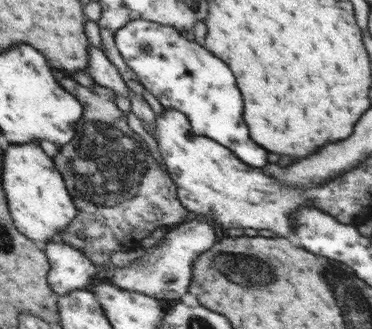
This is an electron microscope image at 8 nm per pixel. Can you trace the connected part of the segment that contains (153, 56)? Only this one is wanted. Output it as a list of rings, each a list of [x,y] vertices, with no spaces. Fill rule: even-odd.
[[[145,19],[130,20],[115,33],[119,60],[130,67],[139,82],[164,108],[180,110],[186,114],[196,134],[211,137],[227,146],[240,161],[262,168],[268,163],[268,151],[256,145],[242,117],[242,99],[234,75],[228,65],[215,57],[206,47],[190,41],[176,28]],[[143,45],[148,49],[144,50]]]

